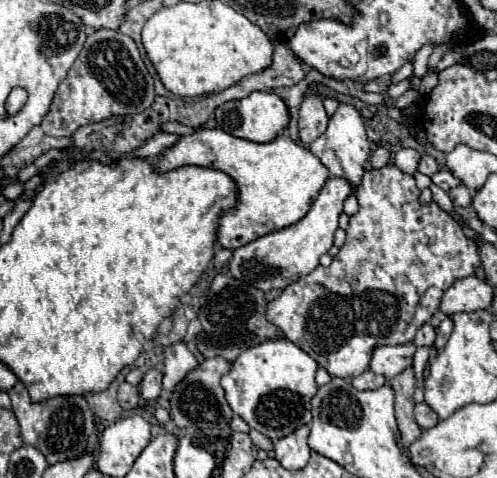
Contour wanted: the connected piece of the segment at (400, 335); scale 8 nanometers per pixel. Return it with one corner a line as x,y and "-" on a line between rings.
394,164
366,172
362,184
358,186
360,210
350,216
346,244
340,248
330,268
318,266
312,274
284,288
276,300
268,302
268,322
276,324
290,342
308,352
324,370
330,372
330,376
356,378
370,364
372,350
376,346
408,343
404,338
406,326
412,322
418,302
426,298
426,290
446,290
456,280
472,276
480,266
476,242
466,238
460,224
450,214
440,210
438,204
432,202
422,206
418,196
420,190
414,178
398,170

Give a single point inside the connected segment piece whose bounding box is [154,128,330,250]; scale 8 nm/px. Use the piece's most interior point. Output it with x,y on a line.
277,180

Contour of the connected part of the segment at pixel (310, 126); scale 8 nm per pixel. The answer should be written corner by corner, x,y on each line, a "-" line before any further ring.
306,96
300,106
300,120
298,120
300,140
304,144
314,142
318,136
326,132
326,126
328,126
328,116
320,96

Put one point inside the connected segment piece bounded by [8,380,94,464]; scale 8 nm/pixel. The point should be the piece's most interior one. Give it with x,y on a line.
59,427

